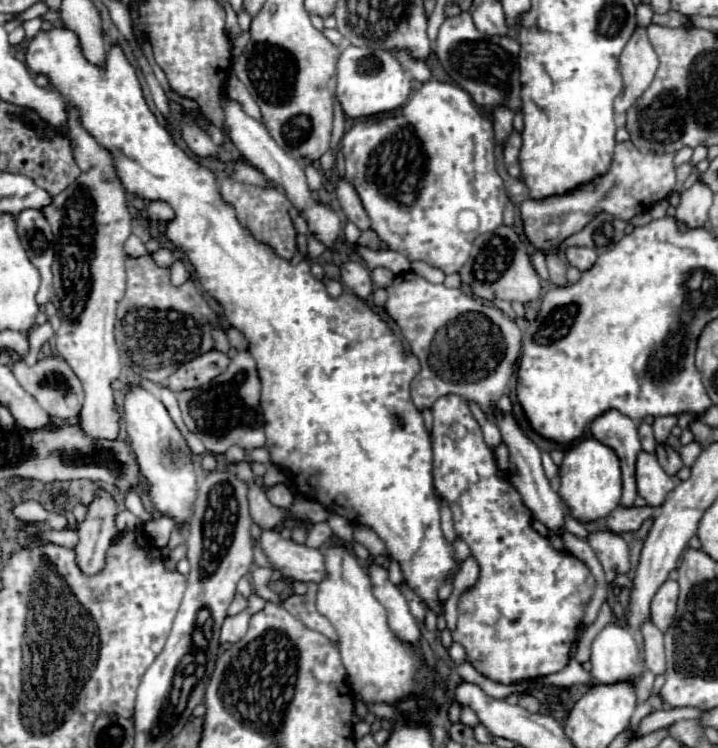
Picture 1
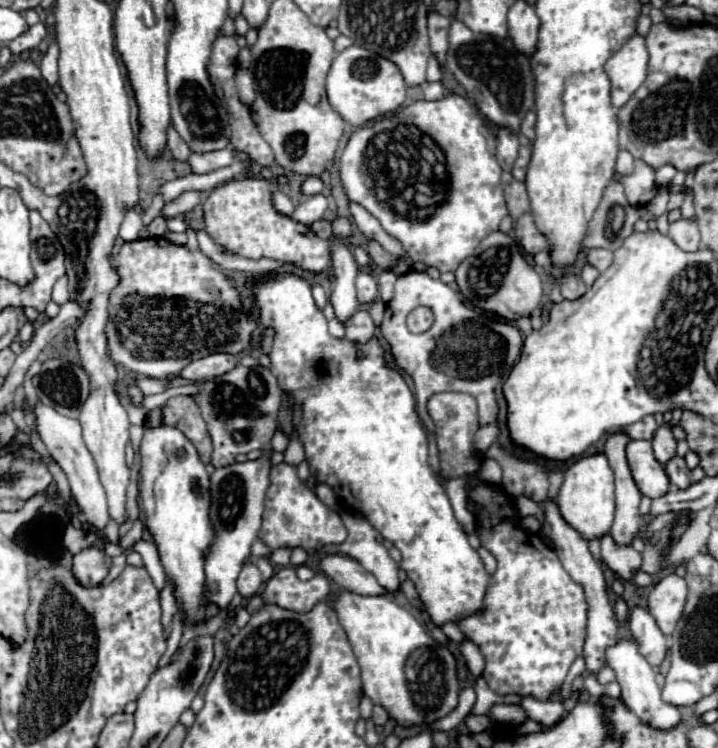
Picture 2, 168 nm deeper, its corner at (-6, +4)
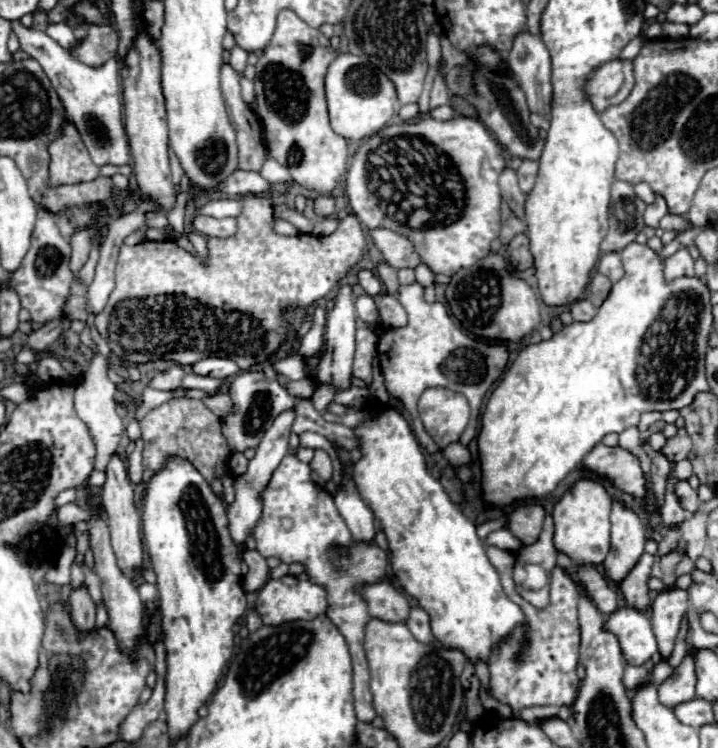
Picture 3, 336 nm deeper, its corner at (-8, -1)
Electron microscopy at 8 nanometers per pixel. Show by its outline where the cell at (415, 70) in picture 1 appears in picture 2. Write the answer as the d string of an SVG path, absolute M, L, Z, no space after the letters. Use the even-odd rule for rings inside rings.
M424 82L420 88L424 92L424 98L440 98L440 94L446 94L442 82Z

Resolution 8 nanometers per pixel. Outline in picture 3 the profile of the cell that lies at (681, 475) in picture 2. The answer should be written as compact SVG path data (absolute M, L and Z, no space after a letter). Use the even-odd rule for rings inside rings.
M678 481L676 485L676 495L678 495L678 501L682 503L682 507L690 513L696 513L698 507L700 507L700 499L696 495L696 491L688 485L688 481Z

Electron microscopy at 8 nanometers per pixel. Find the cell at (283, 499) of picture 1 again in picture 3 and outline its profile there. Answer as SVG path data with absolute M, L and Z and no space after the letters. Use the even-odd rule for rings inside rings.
M286 455L282 463L274 469L266 489L262 491L262 517L254 527L256 549L264 557L278 557L284 563L300 563L308 579L328 591L328 611L326 615L346 637L354 663L354 707L356 715L364 723L372 723L376 717L372 705L372 693L368 687L370 673L364 655L364 629L370 621L368 605L364 597L356 591L360 585L372 585L386 579L388 553L376 543L358 541L352 545L352 535L334 507L332 495L314 485L310 479L310 465L298 461L296 455Z

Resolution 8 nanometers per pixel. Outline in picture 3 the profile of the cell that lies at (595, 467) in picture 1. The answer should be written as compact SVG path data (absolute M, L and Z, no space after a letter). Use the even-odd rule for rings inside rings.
M592 479L576 481L552 511L556 551L568 555L578 565L600 565L610 551L610 507L612 499L602 483Z

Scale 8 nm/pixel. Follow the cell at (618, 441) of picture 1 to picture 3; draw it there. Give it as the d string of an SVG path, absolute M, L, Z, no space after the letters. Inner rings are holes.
M614 501L610 523L612 523L612 547L602 565L610 581L620 583L644 553L646 533L638 515L626 509L622 501Z

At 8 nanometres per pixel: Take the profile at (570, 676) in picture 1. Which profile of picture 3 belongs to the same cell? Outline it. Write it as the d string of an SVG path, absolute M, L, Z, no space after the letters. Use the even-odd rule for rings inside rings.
M626 667L626 673L624 673L622 681L624 681L626 689L638 691L640 687L644 687L652 681L652 673L646 667Z

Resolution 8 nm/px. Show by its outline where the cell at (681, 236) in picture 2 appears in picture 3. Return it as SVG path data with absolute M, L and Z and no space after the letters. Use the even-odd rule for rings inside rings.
M686 249L676 251L664 263L664 279L670 283L678 277L692 277L694 275L694 261Z

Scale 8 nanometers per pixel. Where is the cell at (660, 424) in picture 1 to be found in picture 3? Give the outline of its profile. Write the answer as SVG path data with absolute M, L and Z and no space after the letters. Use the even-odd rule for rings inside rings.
M668 477L668 481L666 481L666 503L662 507L662 521L666 527L676 527L688 519L688 513L680 507L678 497L674 493L674 483L676 483L676 477Z

